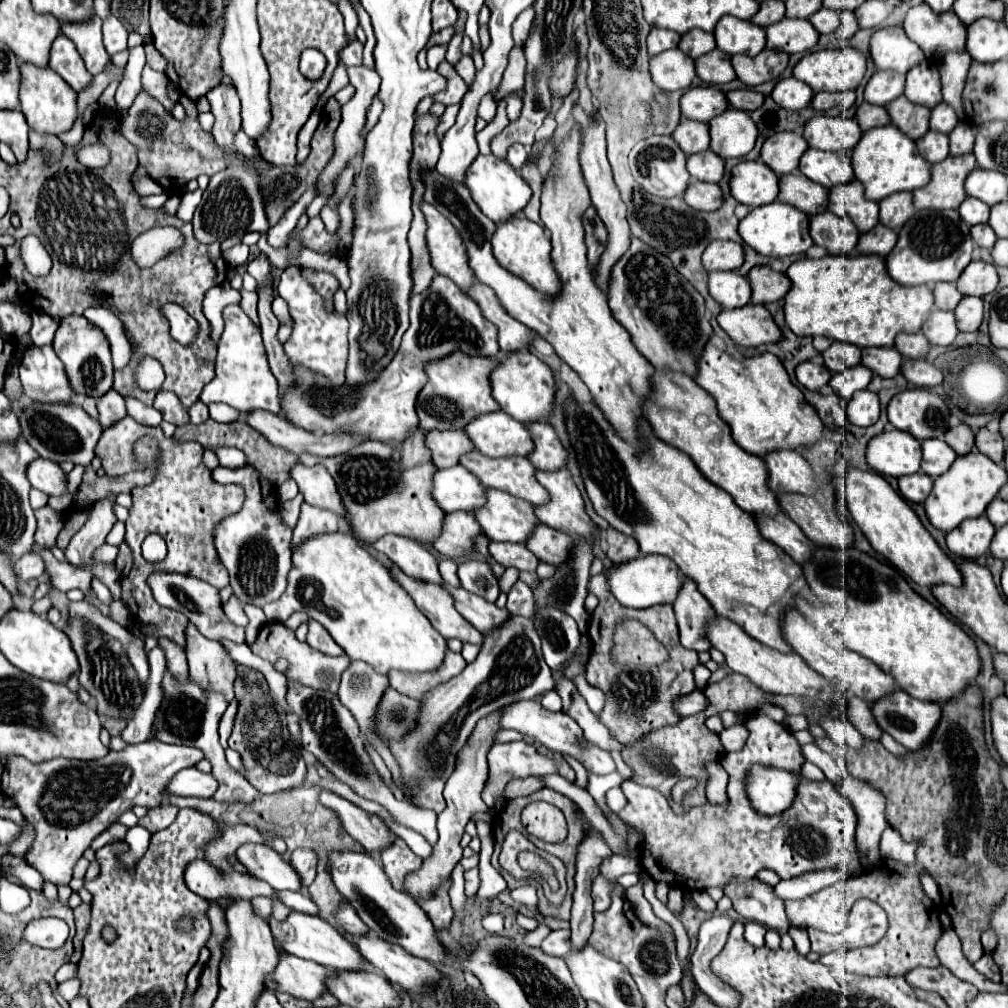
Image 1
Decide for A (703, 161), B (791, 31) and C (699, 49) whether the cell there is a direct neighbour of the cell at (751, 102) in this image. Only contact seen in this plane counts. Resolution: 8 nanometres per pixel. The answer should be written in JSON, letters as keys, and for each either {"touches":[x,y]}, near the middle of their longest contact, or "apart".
{"A":"apart","B":"apart","C":"apart"}

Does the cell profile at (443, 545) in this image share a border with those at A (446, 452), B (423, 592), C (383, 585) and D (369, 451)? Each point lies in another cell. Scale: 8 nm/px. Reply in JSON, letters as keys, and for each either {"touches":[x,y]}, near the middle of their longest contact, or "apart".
{"A":"apart","B":"apart","C":"apart","D":{"touches":[441,532]}}

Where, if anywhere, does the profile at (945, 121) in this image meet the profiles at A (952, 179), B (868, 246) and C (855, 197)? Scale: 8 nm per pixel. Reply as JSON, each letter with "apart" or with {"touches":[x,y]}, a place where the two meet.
{"A":"apart","B":"apart","C":"apart"}

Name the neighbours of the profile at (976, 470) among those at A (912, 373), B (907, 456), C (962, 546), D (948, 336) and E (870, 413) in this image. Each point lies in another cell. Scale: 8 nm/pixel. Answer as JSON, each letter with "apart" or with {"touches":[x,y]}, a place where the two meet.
{"A":"apart","B":"apart","C":{"touches":[963,521]},"D":"apart","E":"apart"}

